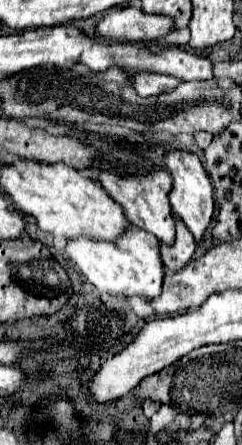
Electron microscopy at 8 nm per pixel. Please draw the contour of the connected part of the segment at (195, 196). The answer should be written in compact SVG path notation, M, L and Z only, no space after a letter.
M169 150L169 152L165 152L165 166L169 168L169 172L173 176L173 188L169 192L171 208L185 222L185 226L193 232L195 240L199 242L201 234L211 224L213 210L215 210L211 180L207 176L207 172L205 172L199 156L191 154L191 152L185 152L185 150Z

